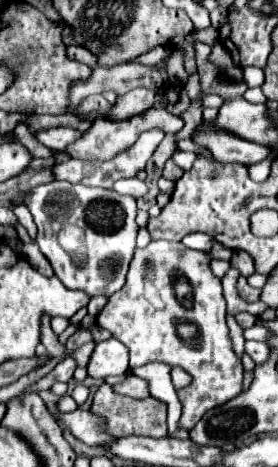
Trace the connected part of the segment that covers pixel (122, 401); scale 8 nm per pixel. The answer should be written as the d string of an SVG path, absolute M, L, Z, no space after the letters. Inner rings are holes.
M102 384L92 400L90 412L104 418L106 420L106 430L108 434L120 438L120 436L128 436L128 434L136 434L136 436L150 436L150 438L164 438L168 434L168 426L166 426L166 412L168 406L152 396L148 398L130 398L130 396L122 396L118 392L114 392L114 388L110 384Z

